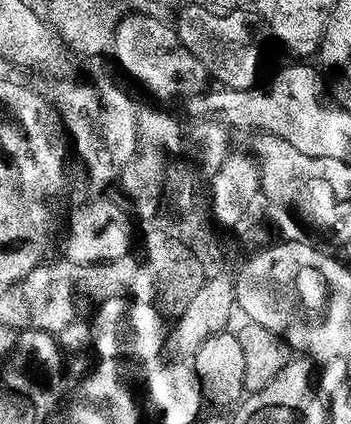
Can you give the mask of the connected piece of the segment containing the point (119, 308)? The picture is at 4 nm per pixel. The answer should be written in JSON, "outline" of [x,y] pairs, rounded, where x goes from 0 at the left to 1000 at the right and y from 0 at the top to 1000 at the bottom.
{"outline":[[[373,700],[302,705],[302,715],[274,722],[259,750],[262,818],[276,844],[302,851],[368,847],[422,851],[473,823],[470,750],[444,726],[413,710],[379,710]]]}

